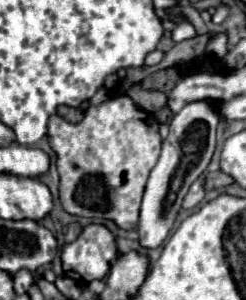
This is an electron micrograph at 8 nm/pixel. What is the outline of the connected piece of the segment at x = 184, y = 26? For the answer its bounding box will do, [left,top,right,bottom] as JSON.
[173,23,197,43]

